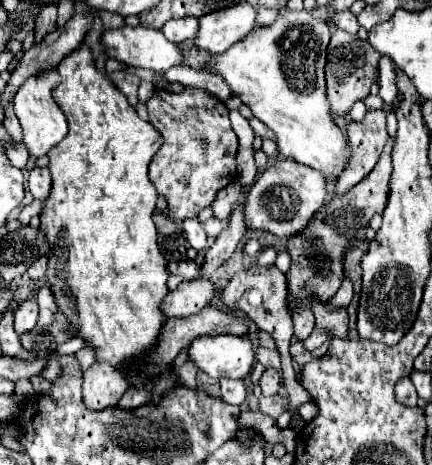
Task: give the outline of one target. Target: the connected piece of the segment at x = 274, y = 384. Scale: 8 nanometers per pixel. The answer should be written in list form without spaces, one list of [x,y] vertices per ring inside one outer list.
[[[268,368],[262,378],[260,378],[260,388],[262,388],[262,396],[274,396],[278,394],[280,388],[280,372]]]

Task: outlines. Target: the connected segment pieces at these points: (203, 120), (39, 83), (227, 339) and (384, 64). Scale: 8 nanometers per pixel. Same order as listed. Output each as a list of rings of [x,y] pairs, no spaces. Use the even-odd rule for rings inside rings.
[[[184,86],[180,94],[158,88],[146,102],[150,124],[164,138],[160,150],[150,162],[150,180],[158,194],[166,196],[168,216],[172,220],[196,218],[198,212],[212,204],[218,190],[236,178],[238,136],[234,134],[228,108],[208,90]]]
[[[56,66],[44,70],[44,72],[36,72],[34,76],[30,76],[20,90],[14,94],[14,112],[22,124],[24,130],[24,144],[28,148],[28,152],[32,156],[44,156],[48,154],[48,150],[52,146],[56,146],[68,132],[68,124],[66,118],[62,114],[62,110],[56,106],[56,102],[52,100],[52,92],[54,88],[60,84],[60,74],[56,72]]]
[[[224,334],[196,338],[188,352],[196,366],[216,380],[244,380],[254,364],[254,346],[248,336]]]
[[[382,56],[380,58],[380,88],[379,96],[386,102],[392,102],[396,95],[397,87],[394,80],[394,70],[392,70],[392,62]]]

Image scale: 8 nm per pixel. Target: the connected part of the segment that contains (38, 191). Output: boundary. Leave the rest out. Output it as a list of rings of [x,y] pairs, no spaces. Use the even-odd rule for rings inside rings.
[[[34,168],[30,170],[28,176],[28,188],[34,194],[36,200],[46,200],[48,192],[52,186],[52,178],[50,178],[50,170],[48,168]]]

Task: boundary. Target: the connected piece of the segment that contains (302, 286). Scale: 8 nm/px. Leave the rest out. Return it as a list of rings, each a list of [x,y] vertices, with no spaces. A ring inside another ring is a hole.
[[[388,140],[378,164],[362,182],[358,182],[352,190],[342,196],[334,194],[334,198],[308,222],[308,226],[288,240],[288,254],[292,256],[292,266],[286,274],[290,312],[294,312],[302,302],[312,308],[314,296],[318,298],[318,302],[326,302],[338,292],[344,280],[344,250],[352,242],[352,236],[356,238],[358,224],[368,224],[376,212],[384,210],[388,198],[388,176],[392,174],[392,144],[394,140]]]

